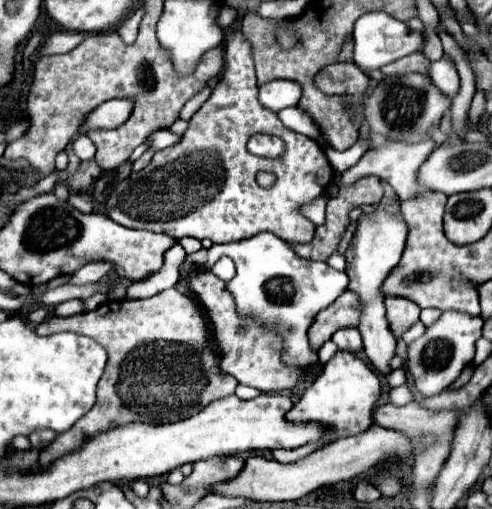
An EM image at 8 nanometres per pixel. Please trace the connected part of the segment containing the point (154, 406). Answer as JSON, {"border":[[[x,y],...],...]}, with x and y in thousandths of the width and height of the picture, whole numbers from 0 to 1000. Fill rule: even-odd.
{"border":[[[352,564],[301,587],[222,591],[181,615],[104,623],[79,635],[71,650],[79,658],[148,650],[193,666],[222,697],[213,733],[197,752],[197,792],[165,819],[165,835],[148,835],[140,847],[120,851],[83,882],[83,917],[140,890],[140,882],[157,882],[173,855],[181,859],[266,827],[303,827],[319,835],[368,827],[409,807],[421,792],[478,772],[478,741],[445,729],[445,701],[429,686],[433,674],[425,670],[404,599]]]}

